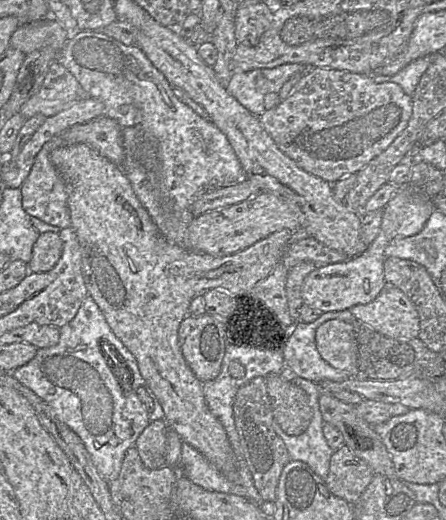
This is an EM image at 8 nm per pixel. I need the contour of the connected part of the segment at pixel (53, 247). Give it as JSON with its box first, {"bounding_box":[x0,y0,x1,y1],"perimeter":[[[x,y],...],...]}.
{"bounding_box":[27,232,63,273],"perimeter":[[[53,232],[40,233],[32,250],[32,258],[27,263],[31,273],[45,273],[54,268],[61,258],[63,250],[59,234]]]}

